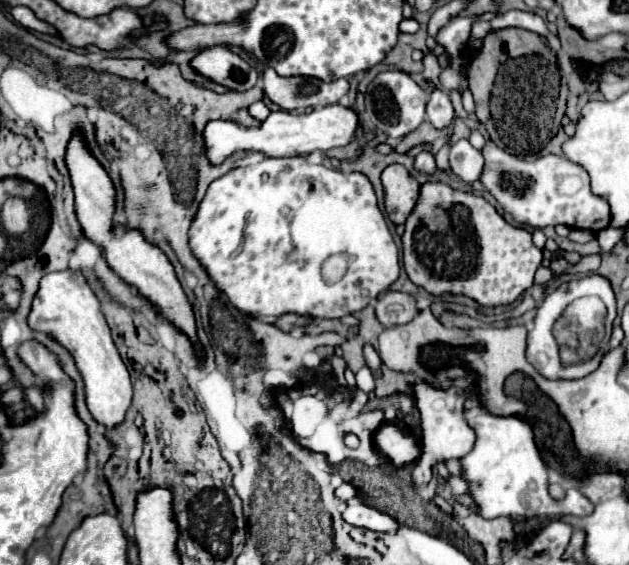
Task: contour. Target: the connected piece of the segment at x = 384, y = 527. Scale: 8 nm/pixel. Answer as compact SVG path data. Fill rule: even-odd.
M351 499L346 504L343 519L351 525L365 527L365 529L371 529L371 531L381 531L381 533L395 533L399 529L397 519L393 519L391 515L387 515L387 513L375 509L375 507L365 505L359 499Z

